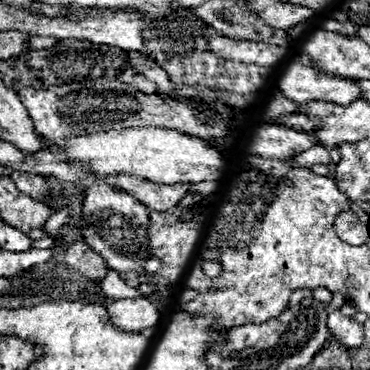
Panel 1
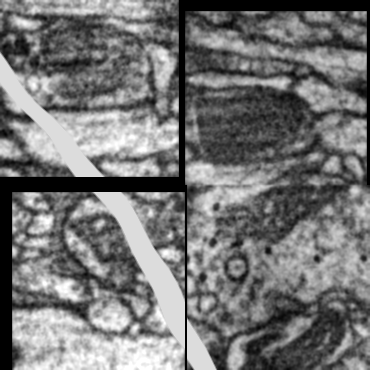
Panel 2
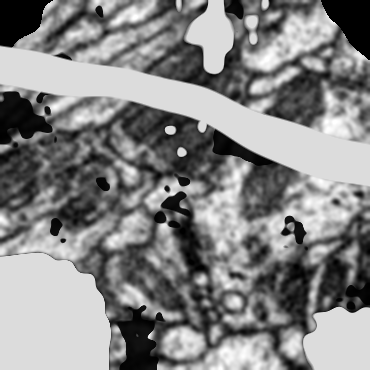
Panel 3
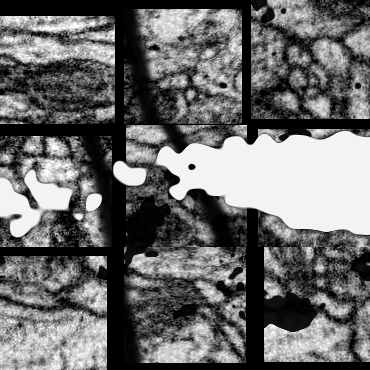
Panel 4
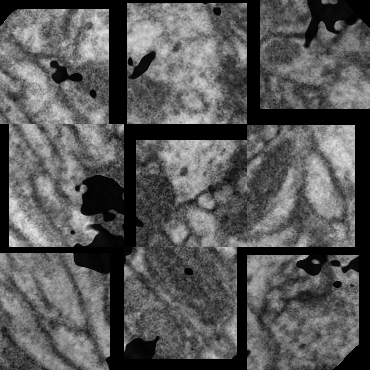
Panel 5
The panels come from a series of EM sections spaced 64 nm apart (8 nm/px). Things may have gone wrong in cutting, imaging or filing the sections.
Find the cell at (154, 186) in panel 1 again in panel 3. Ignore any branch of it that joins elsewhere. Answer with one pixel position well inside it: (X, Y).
(136, 227)

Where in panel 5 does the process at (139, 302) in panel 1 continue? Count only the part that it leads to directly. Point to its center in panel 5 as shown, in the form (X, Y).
(325, 198)

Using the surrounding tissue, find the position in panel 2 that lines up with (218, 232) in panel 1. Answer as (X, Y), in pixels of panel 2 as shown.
(245, 236)

